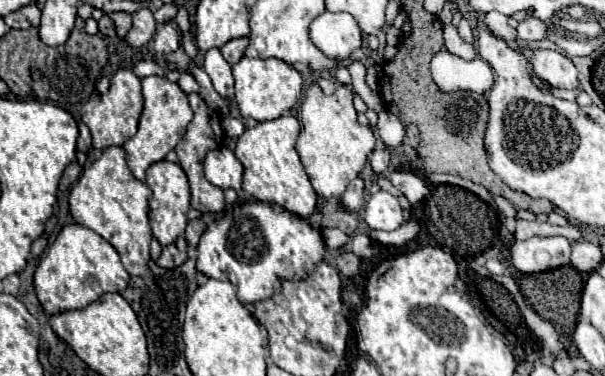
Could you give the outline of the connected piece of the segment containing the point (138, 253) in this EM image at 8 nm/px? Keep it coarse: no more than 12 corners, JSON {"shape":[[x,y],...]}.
{"shape":[[106,148],[70,190],[70,214],[144,276],[152,190]]}

